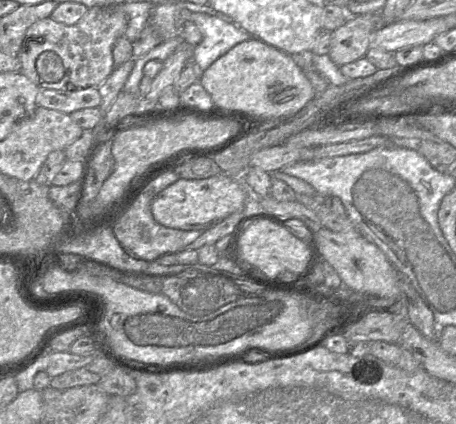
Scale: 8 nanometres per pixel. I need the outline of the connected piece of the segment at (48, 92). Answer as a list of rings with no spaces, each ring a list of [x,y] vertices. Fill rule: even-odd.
[[[97,87],[67,90],[40,89],[36,103],[38,107],[71,114],[76,110],[99,107],[101,95]]]

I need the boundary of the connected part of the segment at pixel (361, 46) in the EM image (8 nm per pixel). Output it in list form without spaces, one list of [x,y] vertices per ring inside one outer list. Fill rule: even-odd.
[[[382,10],[350,16],[344,25],[332,31],[329,57],[338,66],[364,57],[369,49],[371,34],[384,26]]]

